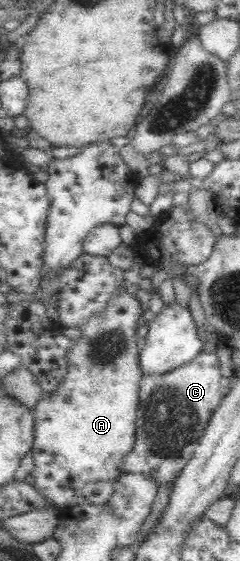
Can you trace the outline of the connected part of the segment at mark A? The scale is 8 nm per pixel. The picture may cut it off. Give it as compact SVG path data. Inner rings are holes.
M123 285L119 287L115 294L110 298L106 308L102 308L102 312L98 314L92 314L88 320L84 320L82 324L78 324L77 328L80 328L82 332L82 338L80 340L74 340L68 346L66 350L66 363L68 363L68 372L62 378L60 384L56 387L54 392L41 398L37 405L33 408L35 415L35 430L34 430L34 443L32 445L32 458L33 458L33 469L30 471L31 475L34 477L34 486L41 491L48 500L51 500L58 509L64 507L70 507L74 505L92 504L92 505L107 505L110 497L113 493L113 483L122 474L122 458L124 455L130 452L130 448L134 446L135 441L135 422L136 414L139 405L139 382L143 377L142 368L140 366L138 349L138 337L142 333L140 327L142 326L138 323L140 320L140 314L142 314L142 309L146 309L147 301L142 302L141 296L132 296L126 291L126 286Z

